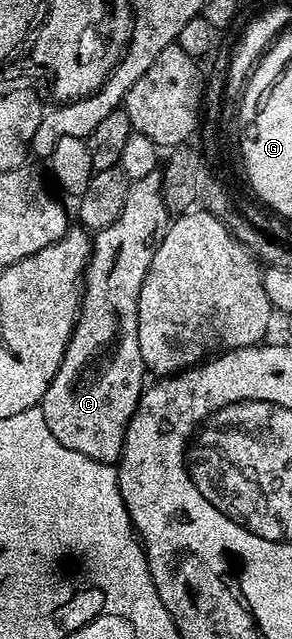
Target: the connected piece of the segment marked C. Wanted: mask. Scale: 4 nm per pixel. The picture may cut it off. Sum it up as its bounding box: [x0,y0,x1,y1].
[41,171,169,464]

